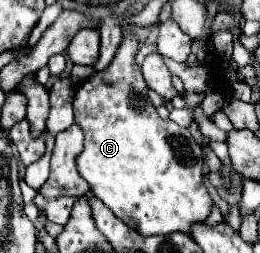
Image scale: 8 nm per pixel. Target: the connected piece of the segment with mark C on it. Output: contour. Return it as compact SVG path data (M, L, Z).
M122 24L122 30L124 30L124 40L122 40L122 44L118 46L116 56L114 56L114 60L110 62L110 66L104 68L104 72L94 72L88 80L84 80L84 82L76 88L76 94L74 94L74 118L76 118L76 124L78 124L78 126L82 128L82 132L84 132L84 150L78 154L76 166L78 166L80 176L92 186L92 192L94 192L120 220L124 220L128 226L136 228L142 236L154 236L154 234L166 236L166 234L176 232L176 230L188 234L188 232L190 232L190 226L192 226L194 222L204 222L204 220L208 218L208 214L210 214L210 208L212 208L212 198L210 198L210 194L206 192L206 188L204 188L204 184L202 184L202 150L200 150L200 146L194 142L194 138L188 134L186 128L178 126L176 122L172 122L172 120L168 120L168 118L164 120L164 118L158 116L154 104L152 104L150 98L148 98L148 86L146 86L144 76L142 76L142 70L140 70L140 66L136 64L138 38L136 38L136 34L132 32L132 24Z

